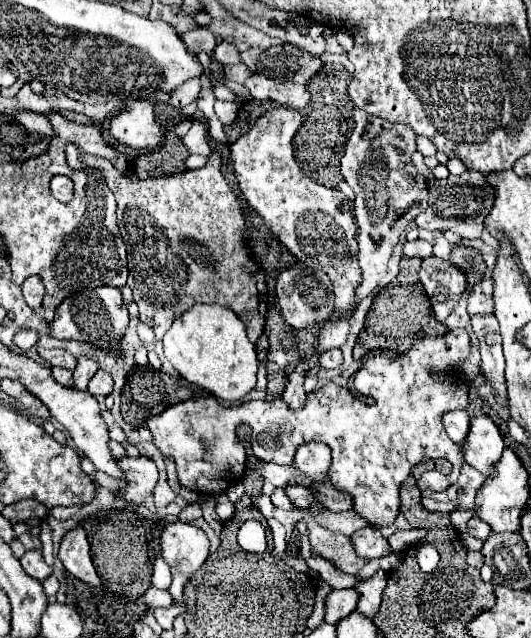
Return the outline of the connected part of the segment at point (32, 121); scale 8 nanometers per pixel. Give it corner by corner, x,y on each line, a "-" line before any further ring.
20,112
16,114
16,120
30,132
38,132
42,136
54,136
50,122
38,112

